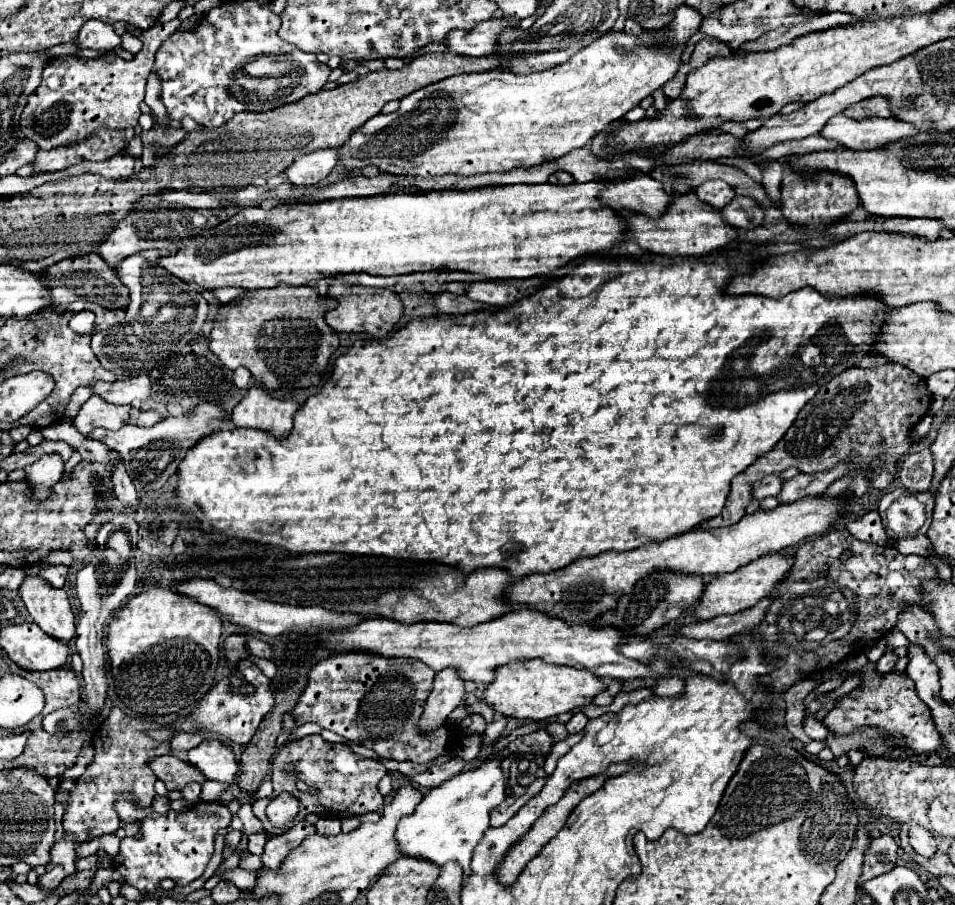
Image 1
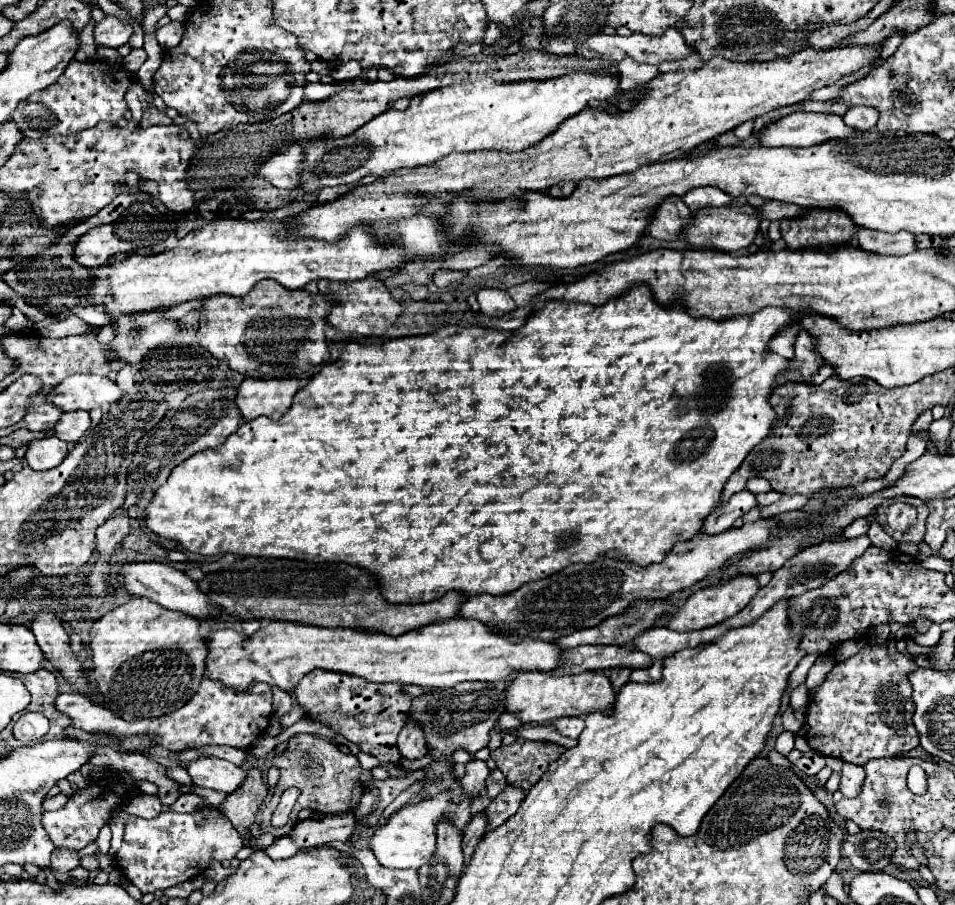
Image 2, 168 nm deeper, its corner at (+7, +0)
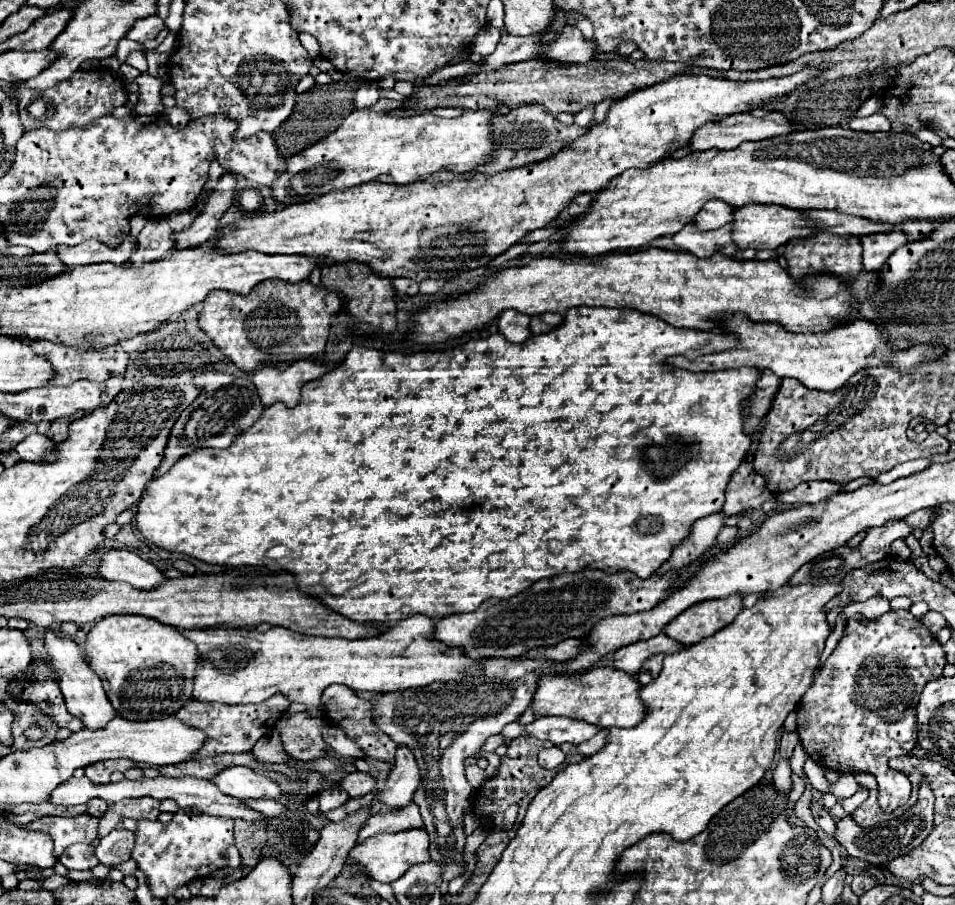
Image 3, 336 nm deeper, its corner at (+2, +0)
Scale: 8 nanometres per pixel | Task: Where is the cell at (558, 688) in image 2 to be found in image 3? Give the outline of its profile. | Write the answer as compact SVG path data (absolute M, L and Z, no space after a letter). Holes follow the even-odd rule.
M589 668L579 674L555 674L541 676L537 690L533 694L531 710L535 718L539 716L567 716L595 724L597 728L629 728L643 720L643 702L639 700L639 682L637 678L613 670L613 668Z

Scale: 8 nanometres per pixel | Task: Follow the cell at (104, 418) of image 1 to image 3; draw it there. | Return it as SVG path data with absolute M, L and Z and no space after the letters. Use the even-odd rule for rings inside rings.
M77 412L77 414L73 414L73 416L65 416L65 418L61 418L61 420L55 420L53 424L51 424L51 430L47 432L47 436L53 440L53 442L65 442L67 438L69 438L69 424L73 422L73 420L77 420L77 418L81 418L83 416L83 412Z

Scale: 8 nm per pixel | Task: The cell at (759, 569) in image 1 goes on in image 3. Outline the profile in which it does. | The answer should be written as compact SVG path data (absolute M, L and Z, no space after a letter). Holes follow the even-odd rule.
M741 594L715 598L715 600L703 600L687 608L685 612L681 612L677 618L673 618L665 626L665 634L675 638L677 642L691 646L711 636L713 632L721 630L723 626L731 624L741 610L743 610Z

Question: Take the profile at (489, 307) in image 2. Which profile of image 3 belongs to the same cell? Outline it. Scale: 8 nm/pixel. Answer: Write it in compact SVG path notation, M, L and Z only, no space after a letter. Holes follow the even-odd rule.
M513 308L503 310L497 316L497 328L509 342L525 342L531 336L529 316L521 314L521 312L513 310Z

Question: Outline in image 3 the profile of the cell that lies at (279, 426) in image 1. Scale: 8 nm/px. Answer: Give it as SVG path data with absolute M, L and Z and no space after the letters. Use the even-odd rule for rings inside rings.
M299 360L291 364L287 370L277 368L261 368L253 374L255 390L265 408L275 402L283 402L287 408L295 408L299 402L299 392L305 382L317 380L333 366L323 366L313 360Z

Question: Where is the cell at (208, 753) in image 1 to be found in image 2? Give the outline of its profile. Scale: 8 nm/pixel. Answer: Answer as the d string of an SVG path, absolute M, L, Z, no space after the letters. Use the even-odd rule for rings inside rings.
M200 758L190 762L188 774L196 786L232 794L246 778L246 770L220 758Z

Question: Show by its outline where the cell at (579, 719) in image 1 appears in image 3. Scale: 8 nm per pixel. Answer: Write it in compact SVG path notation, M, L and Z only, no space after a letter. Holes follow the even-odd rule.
M547 716L547 718L535 718L531 724L523 726L519 722L507 724L503 728L505 740L513 740L521 734L533 734L539 740L549 740L555 746L561 746L565 742L569 744L581 744L597 734L597 726L585 724L581 720L565 720L559 716Z

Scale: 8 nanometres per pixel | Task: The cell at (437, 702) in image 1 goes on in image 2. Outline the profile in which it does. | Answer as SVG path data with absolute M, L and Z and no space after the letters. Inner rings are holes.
M406 722L402 732L398 734L396 748L398 748L398 752L400 752L400 756L404 760L418 760L418 758L422 758L428 752L428 748L424 744L422 728L418 724Z

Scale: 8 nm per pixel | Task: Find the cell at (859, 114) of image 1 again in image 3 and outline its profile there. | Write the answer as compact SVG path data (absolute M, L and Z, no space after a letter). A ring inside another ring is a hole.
M877 112L877 114L871 114L867 118L853 118L849 122L849 128L851 130L865 130L865 132L879 132L879 130L887 132L891 128L891 122L883 114Z

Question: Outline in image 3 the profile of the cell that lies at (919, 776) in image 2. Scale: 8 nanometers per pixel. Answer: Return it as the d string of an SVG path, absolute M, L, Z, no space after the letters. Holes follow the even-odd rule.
M921 782L919 800L917 800L917 804L913 808L909 808L903 814L903 822L899 826L893 826L893 828L889 828L889 826L883 826L883 828L861 828L861 826L857 826L853 822L851 816L847 816L847 818L837 822L835 838L847 850L849 856L865 860L865 862L869 862L873 866L883 866L889 860L893 860L897 856L903 856L909 850L917 848L929 836L929 832L933 830L933 800L935 800L935 794L931 792L931 786L927 782Z

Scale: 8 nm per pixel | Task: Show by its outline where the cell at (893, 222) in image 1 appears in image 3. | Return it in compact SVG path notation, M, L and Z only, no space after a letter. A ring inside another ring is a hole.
M901 230L893 232L883 232L883 234L867 234L861 236L861 246L863 246L863 268L865 270L881 270L887 258L899 248L905 246L907 234Z

